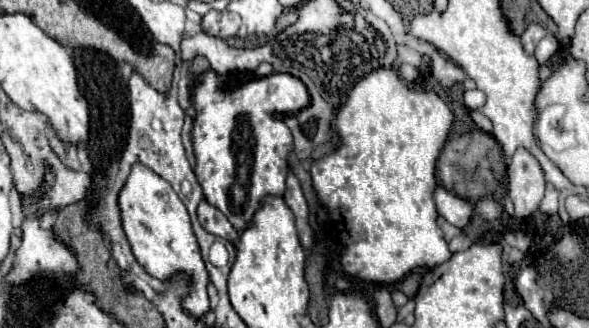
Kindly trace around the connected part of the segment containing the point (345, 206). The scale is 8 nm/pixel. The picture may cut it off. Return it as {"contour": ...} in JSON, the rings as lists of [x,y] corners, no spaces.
{"contour":[[[377,69],[365,75],[349,91],[347,101],[339,107],[335,117],[335,129],[343,141],[331,155],[311,165],[313,187],[319,201],[333,211],[331,215],[341,217],[347,241],[339,255],[341,269],[345,275],[355,277],[363,283],[395,283],[417,267],[441,265],[449,261],[451,251],[443,239],[443,231],[437,225],[437,209],[433,203],[435,161],[447,139],[453,115],[443,99],[435,93],[415,91],[399,79],[393,69]]]}

